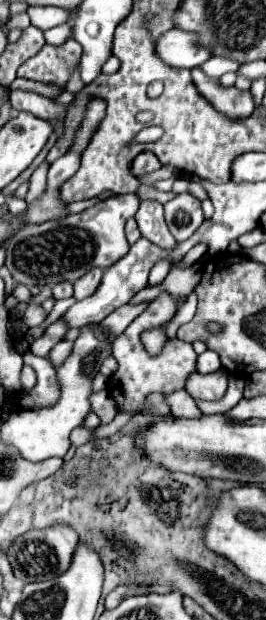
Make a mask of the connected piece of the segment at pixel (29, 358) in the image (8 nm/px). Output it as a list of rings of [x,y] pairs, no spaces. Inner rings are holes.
[[[26,351],[24,355],[24,365],[30,365],[36,371],[38,383],[32,391],[22,393],[20,403],[24,407],[48,407],[52,403],[56,403],[58,399],[58,385],[56,385],[56,375],[52,369],[52,363],[44,357],[36,357],[34,353]]]

